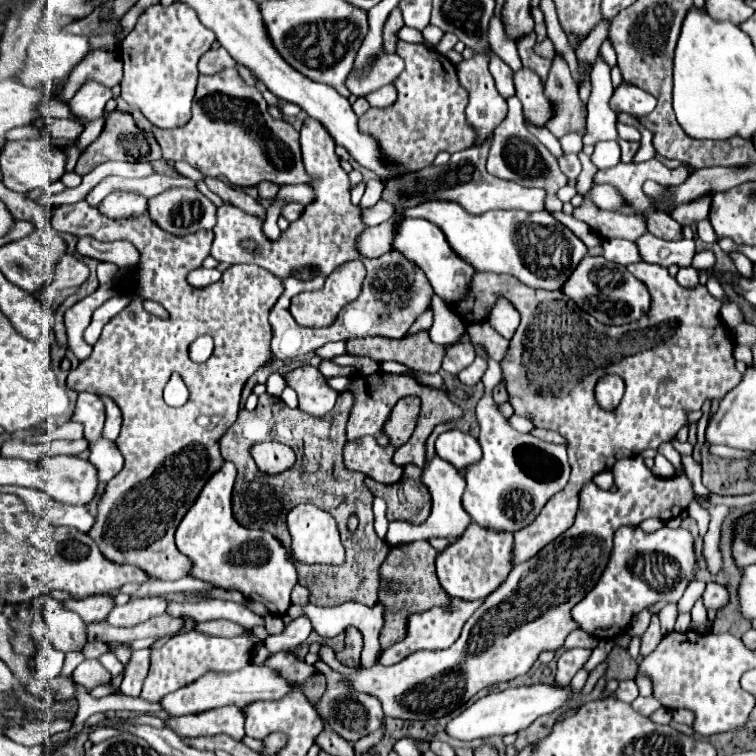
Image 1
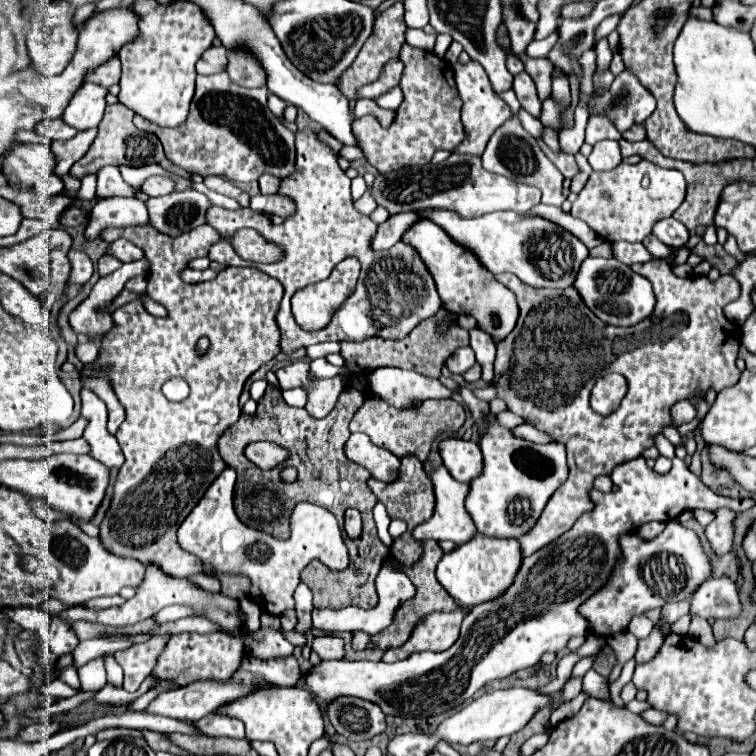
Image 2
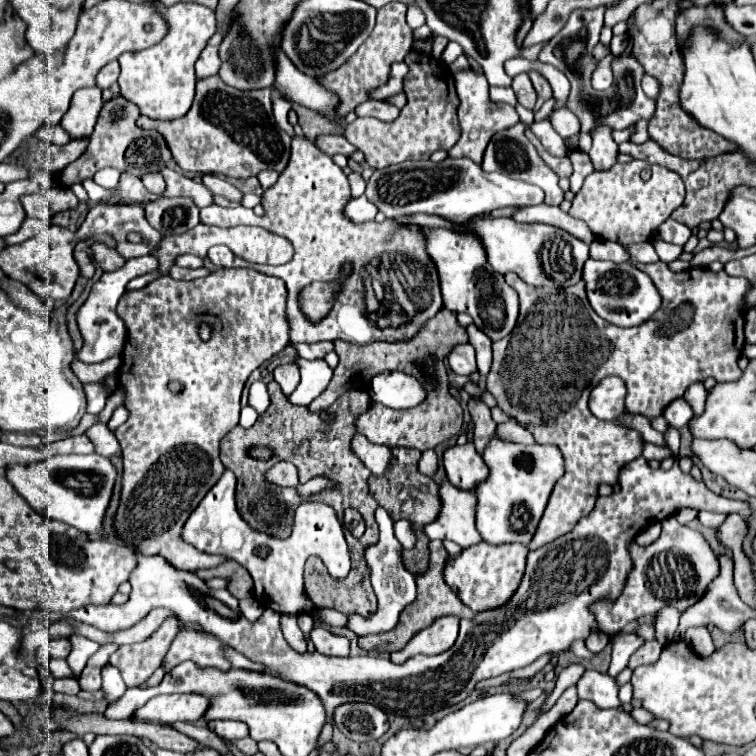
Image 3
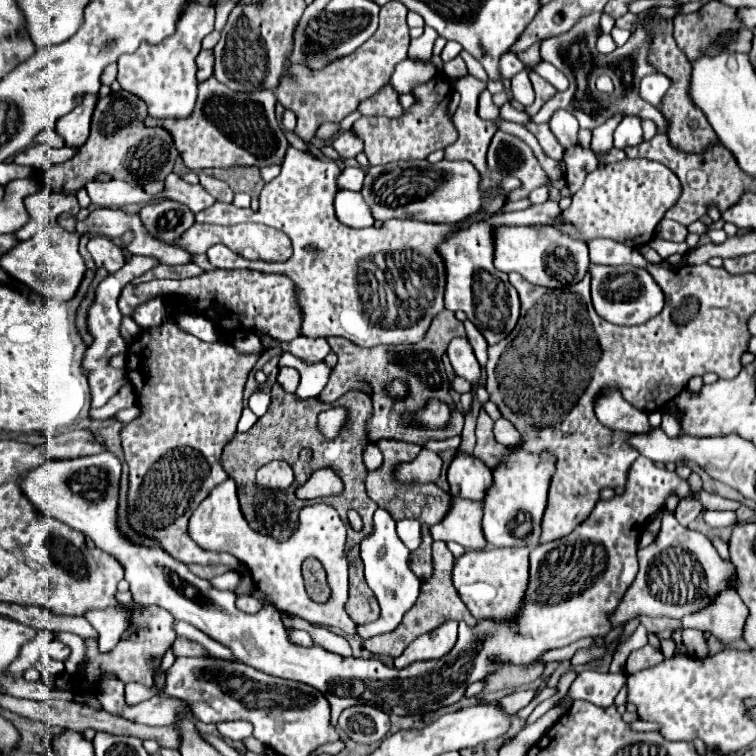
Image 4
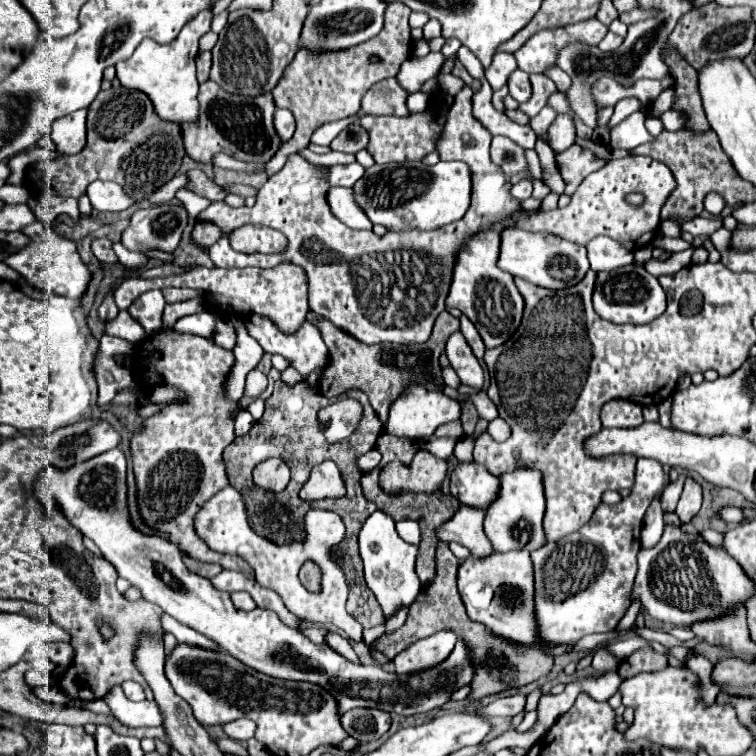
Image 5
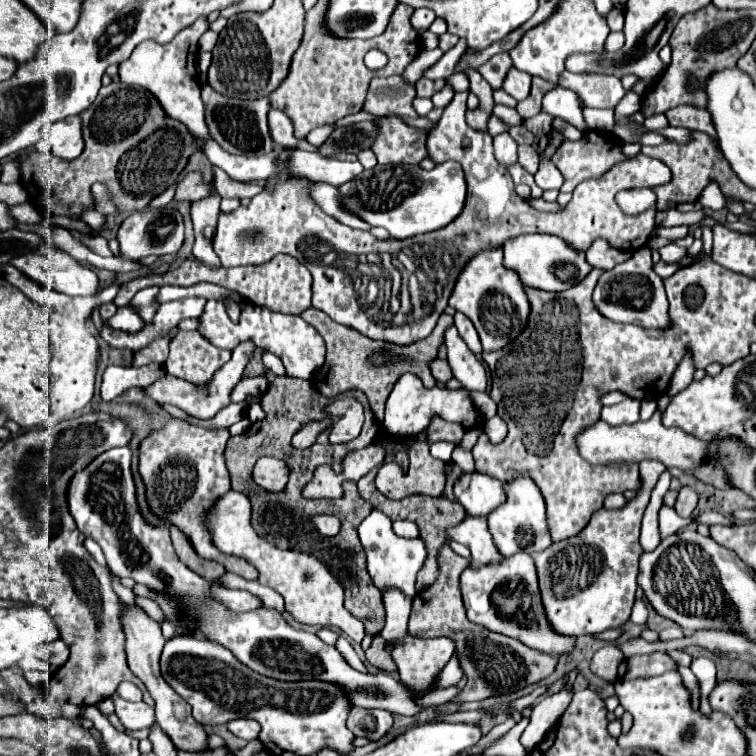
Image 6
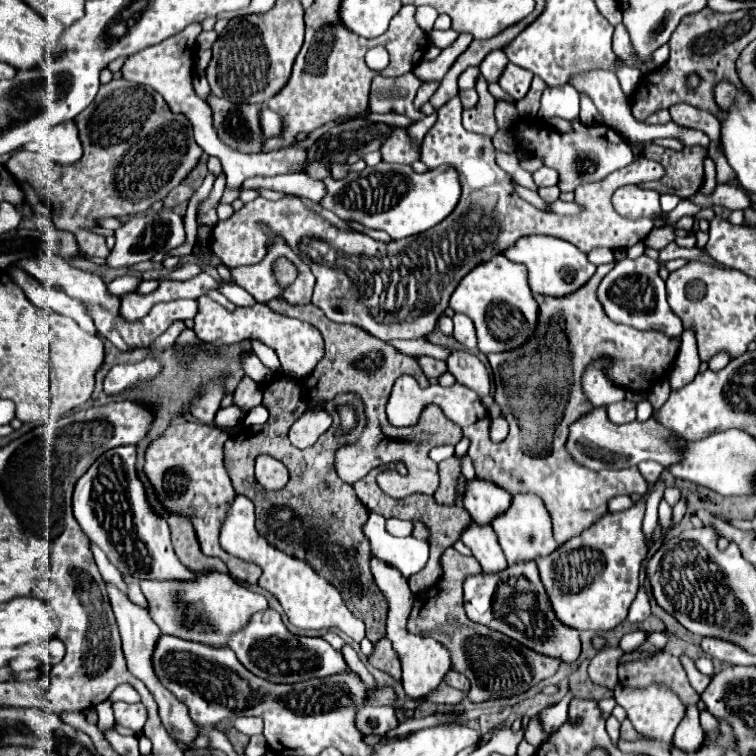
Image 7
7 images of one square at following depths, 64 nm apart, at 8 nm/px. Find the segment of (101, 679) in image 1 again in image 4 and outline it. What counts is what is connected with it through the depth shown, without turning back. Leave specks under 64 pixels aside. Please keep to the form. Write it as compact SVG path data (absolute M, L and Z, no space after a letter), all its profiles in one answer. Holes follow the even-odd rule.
M100 452L94 456L82 456L82 458L72 458L72 460L46 460L42 466L18 476L20 490L40 512L44 512L50 518L62 520L64 524L68 524L70 528L74 528L78 532L84 532L88 538L94 540L94 544L98 548L104 548L106 552L114 554L126 570L124 578L128 580L130 590L132 590L132 608L128 608L128 606L118 608L116 606L116 608L106 608L106 610L88 610L84 614L84 618L100 634L100 652L110 652L118 644L122 632L126 632L126 628L130 626L130 616L134 610L148 608L148 606L160 606L160 608L168 610L176 620L184 620L184 622L196 626L198 630L202 630L204 634L208 634L212 640L228 646L240 662L244 662L244 664L248 664L260 672L272 674L278 678L286 678L286 680L294 680L294 682L302 682L302 684L308 684L308 686L320 690L330 704L330 722L332 724L336 724L338 714L344 708L356 706L356 704L376 706L376 708L384 710L386 714L398 714L398 716L426 714L430 710L438 710L442 706L450 706L450 704L462 700L468 684L472 684L476 680L484 680L486 676L490 676L492 670L498 670L496 664L524 666L524 664L534 662L538 656L542 656L544 652L548 652L552 648L568 646L568 644L572 644L580 638L586 638L586 636L606 636L610 632L608 614L620 604L624 592L628 590L628 586L632 584L632 580L636 578L636 572L638 572L636 550L638 550L640 532L646 528L650 518L654 518L658 512L664 510L668 496L676 494L680 500L692 496L688 480L680 478L676 472L670 472L666 468L658 468L652 460L648 460L644 456L638 456L630 468L630 472L634 472L634 478L628 478L628 484L626 484L626 490L622 496L614 496L610 500L598 500L598 504L592 510L592 514L588 516L588 520L578 524L572 534L568 534L556 542L540 544L540 546L530 550L528 592L524 594L524 608L520 608L520 616L516 616L516 620L478 620L476 628L460 622L458 642L446 656L442 656L438 660L418 660L418 664L408 664L406 668L398 670L398 668L388 666L376 658L354 658L354 656L342 658L342 656L336 656L332 652L326 652L320 646L312 646L312 648L294 646L288 640L286 628L280 620L280 612L276 612L272 606L264 606L258 614L244 614L234 604L234 592L222 592L222 590L212 588L208 580L194 576L188 570L188 566L174 560L162 548L142 548L142 546L136 546L130 540L126 540L118 532L118 528L114 526L120 470L122 470L122 464L112 452ZM700 490L696 494L696 498L700 500L702 508L704 510L738 510L742 504L740 502L732 502L732 500L726 500L726 498L720 498L716 494L710 494L706 490Z

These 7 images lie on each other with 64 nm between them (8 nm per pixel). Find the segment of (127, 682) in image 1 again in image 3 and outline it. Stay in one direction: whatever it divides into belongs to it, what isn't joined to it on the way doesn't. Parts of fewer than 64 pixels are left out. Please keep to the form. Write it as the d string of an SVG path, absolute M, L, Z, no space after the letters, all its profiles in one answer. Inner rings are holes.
M168 618L146 642L122 646L118 652L114 652L114 658L110 658L110 662L122 672L128 688L140 686L162 664L162 658L176 634L178 620Z

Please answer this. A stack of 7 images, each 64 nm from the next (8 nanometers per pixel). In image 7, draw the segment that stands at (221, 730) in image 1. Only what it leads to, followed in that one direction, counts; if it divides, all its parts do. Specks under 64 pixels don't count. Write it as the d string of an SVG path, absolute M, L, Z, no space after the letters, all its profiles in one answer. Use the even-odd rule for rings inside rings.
M236 718L232 722L232 726L246 734L246 736L254 736L254 734L260 734L262 732L262 720L260 718Z

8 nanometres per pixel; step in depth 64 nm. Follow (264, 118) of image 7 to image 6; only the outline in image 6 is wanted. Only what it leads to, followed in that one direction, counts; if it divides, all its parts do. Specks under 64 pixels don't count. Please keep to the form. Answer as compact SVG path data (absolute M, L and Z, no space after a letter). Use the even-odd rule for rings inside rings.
M272 108L270 116L268 116L268 124L270 124L270 134L278 146L282 146L282 148L298 147L302 150L317 152L317 147L306 142L306 140L298 140L294 137L292 120L282 110Z

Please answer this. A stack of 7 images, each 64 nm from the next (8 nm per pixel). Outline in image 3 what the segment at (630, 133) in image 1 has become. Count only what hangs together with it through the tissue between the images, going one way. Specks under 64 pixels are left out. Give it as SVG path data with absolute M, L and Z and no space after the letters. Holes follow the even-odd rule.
M640 120L636 122L634 126L634 132L630 136L630 142L636 142L636 144L642 144L648 140L648 122L646 120Z

